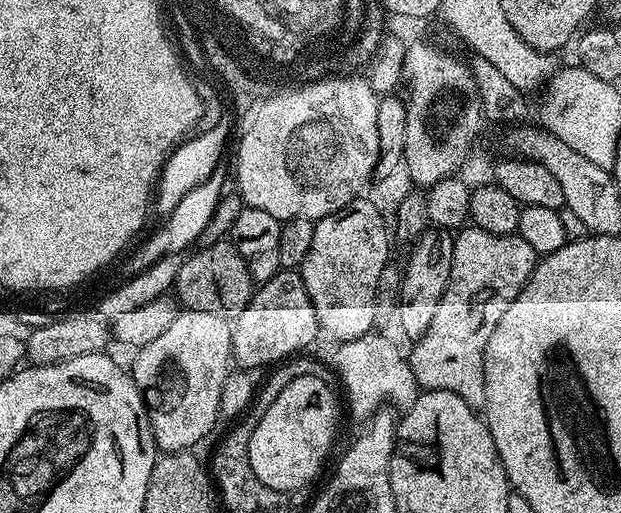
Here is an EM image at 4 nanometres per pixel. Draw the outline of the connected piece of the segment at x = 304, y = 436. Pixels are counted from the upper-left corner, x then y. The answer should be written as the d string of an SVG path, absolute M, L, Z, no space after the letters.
M318 375L294 377L294 381L278 393L274 405L262 413L262 421L258 421L250 437L250 469L254 469L254 477L258 477L262 485L281 493L303 492L319 473L336 439L340 407L327 381L319 379Z

